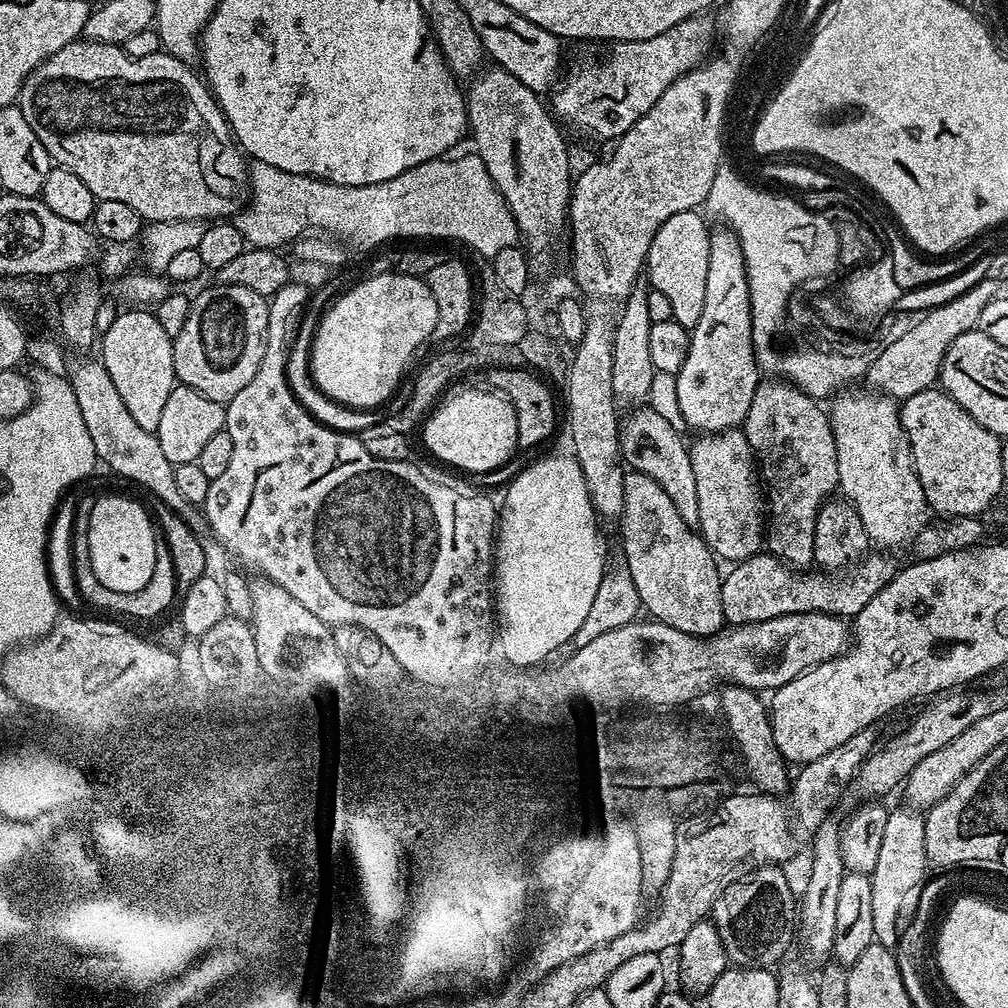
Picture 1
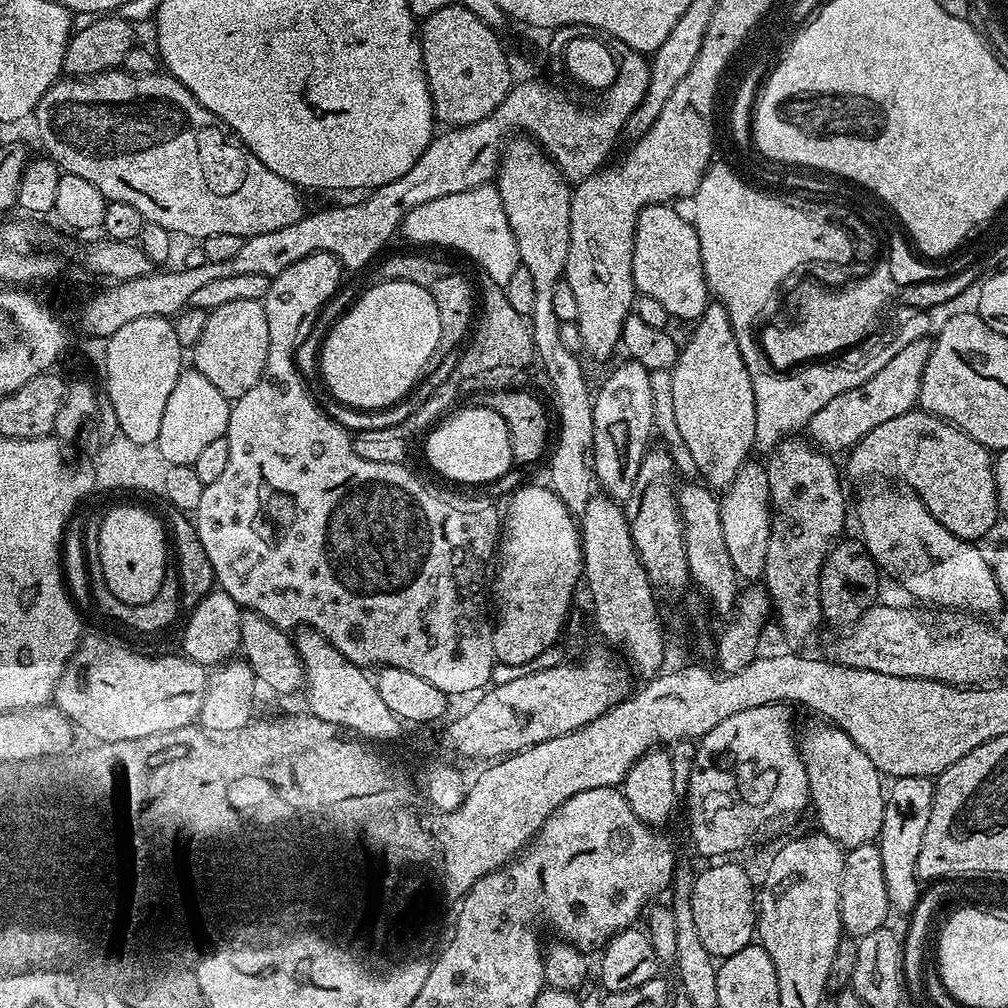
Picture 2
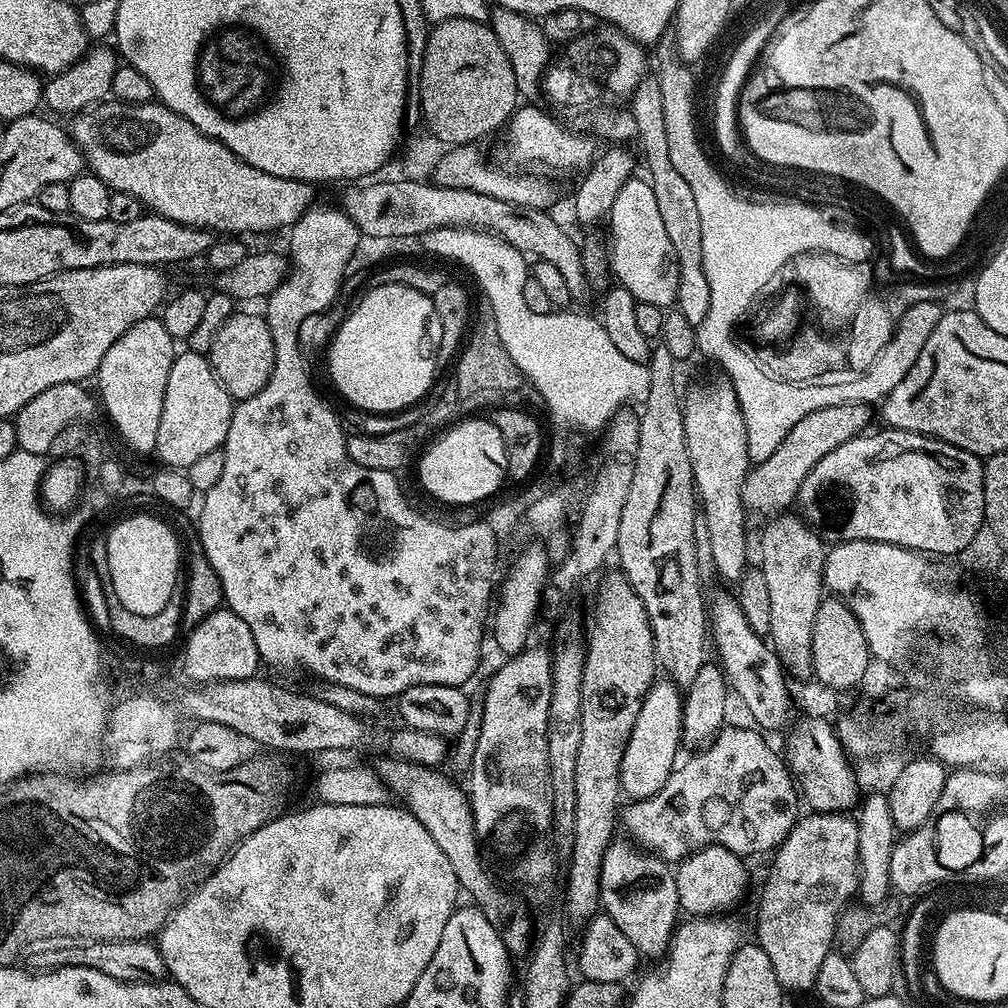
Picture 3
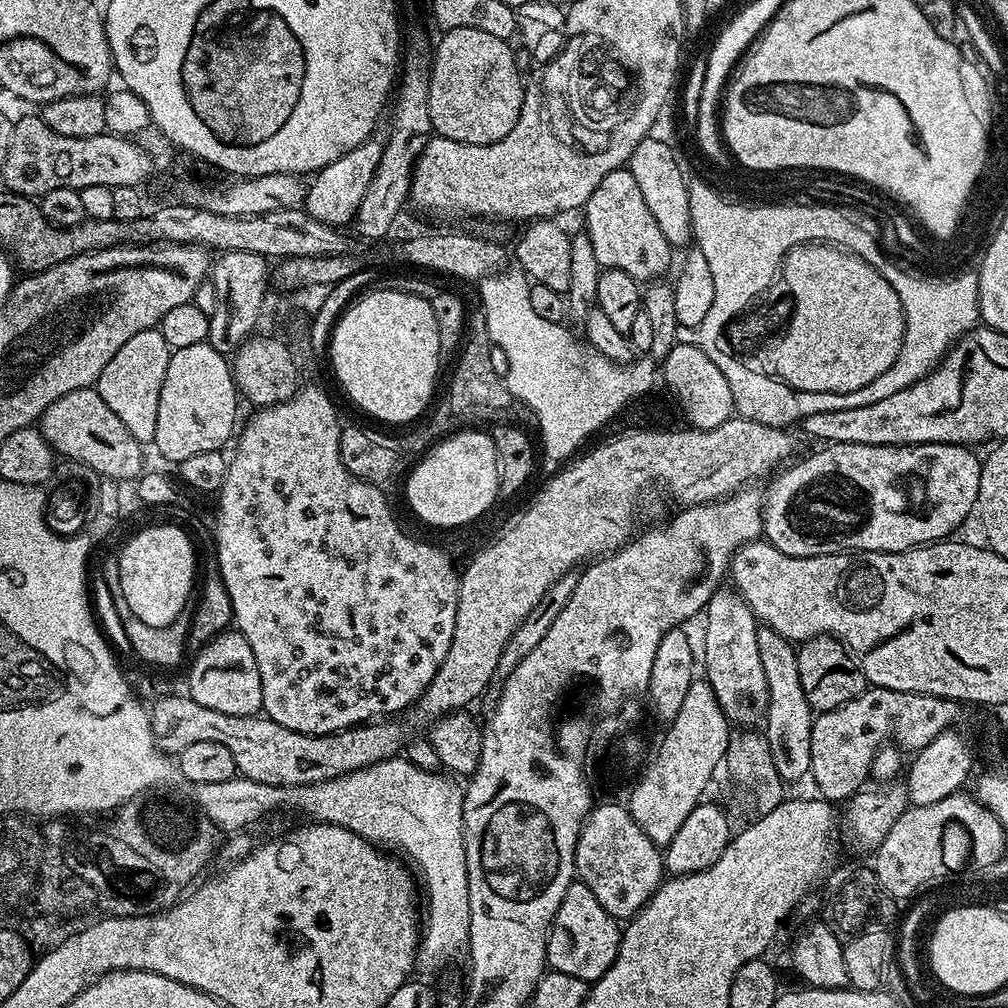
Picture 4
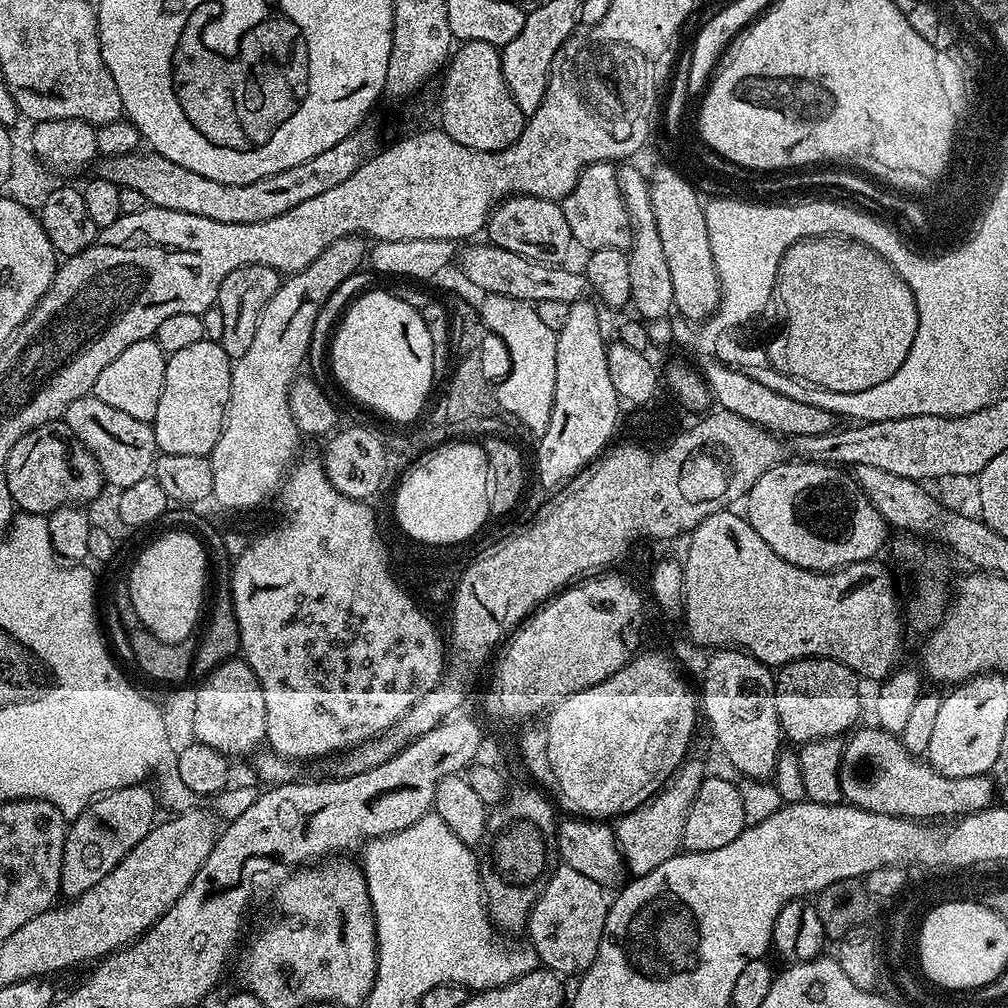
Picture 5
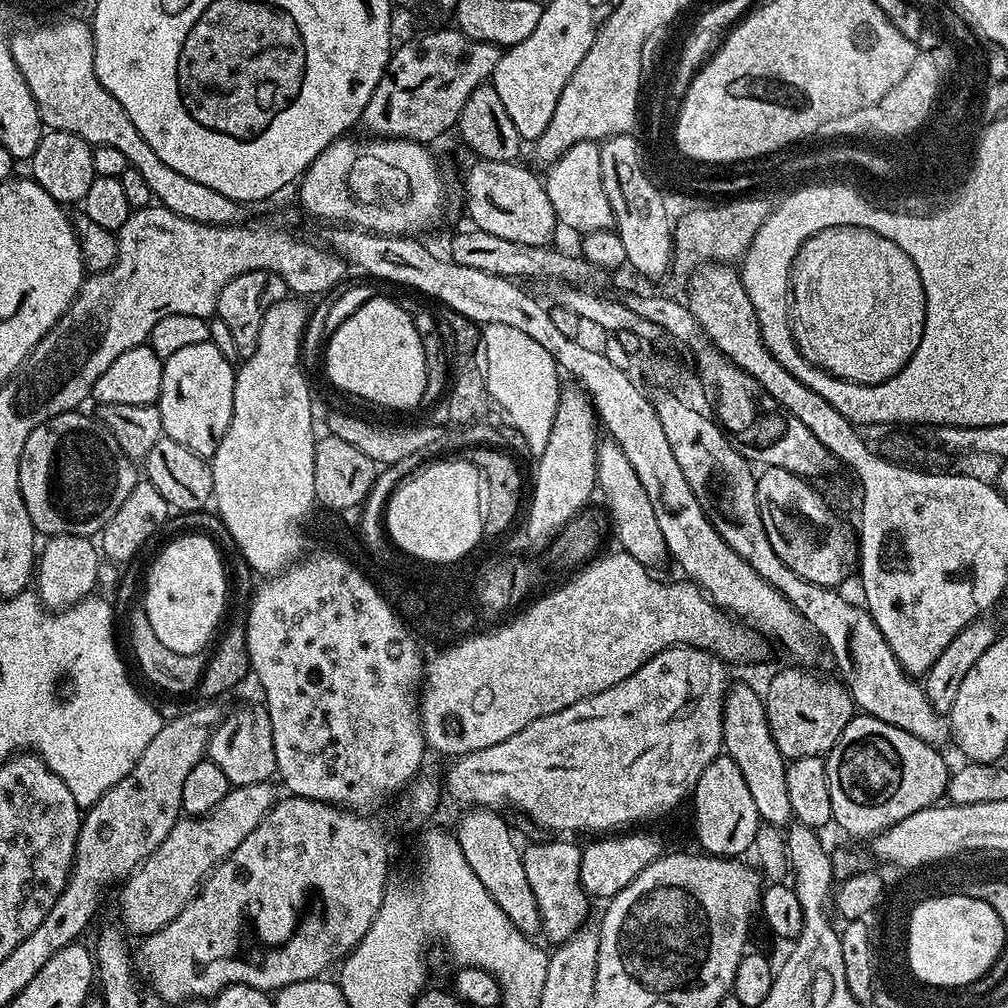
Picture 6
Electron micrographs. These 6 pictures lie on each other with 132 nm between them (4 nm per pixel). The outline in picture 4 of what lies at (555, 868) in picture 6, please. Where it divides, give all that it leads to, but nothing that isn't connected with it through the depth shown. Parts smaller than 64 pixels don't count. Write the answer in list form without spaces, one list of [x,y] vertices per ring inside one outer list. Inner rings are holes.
[[[573,882],[566,890],[566,898],[562,898],[548,931],[547,967],[553,972],[570,974],[589,982],[600,980],[618,954],[621,931],[621,925],[610,913],[602,910],[602,902],[594,898],[592,891],[585,884]]]

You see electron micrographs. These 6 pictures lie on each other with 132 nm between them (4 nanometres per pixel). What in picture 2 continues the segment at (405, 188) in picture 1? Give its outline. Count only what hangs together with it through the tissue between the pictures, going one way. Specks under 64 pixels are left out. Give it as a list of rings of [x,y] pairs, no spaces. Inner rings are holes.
[[[491,183],[479,184],[476,188],[462,190],[458,194],[446,194],[446,198],[434,198],[434,202],[426,202],[417,208],[409,208],[404,212],[402,236],[413,240],[413,245],[441,244],[444,248],[457,248],[465,252],[474,263],[480,264],[485,272],[484,276],[494,283],[504,285],[510,282],[510,274],[514,274],[516,268],[521,267],[519,250],[516,245],[514,234],[511,233],[510,223],[504,216],[503,207],[500,204],[499,190]]]

